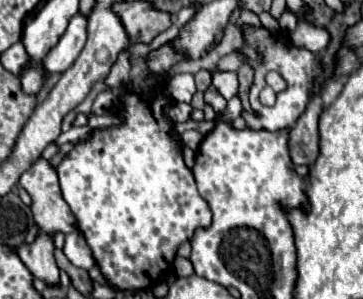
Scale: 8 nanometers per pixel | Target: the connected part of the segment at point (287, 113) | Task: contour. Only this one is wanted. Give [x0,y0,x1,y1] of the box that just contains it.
[241,29,319,131]

